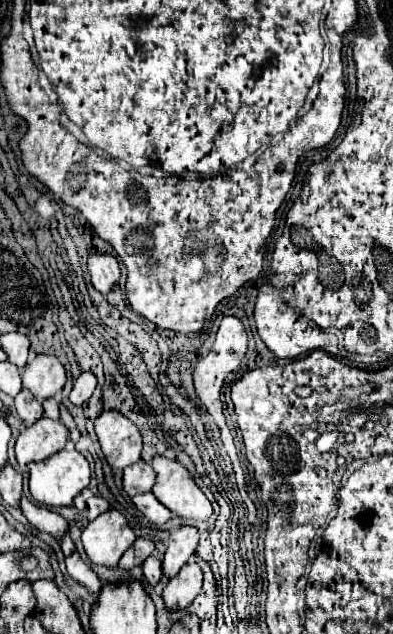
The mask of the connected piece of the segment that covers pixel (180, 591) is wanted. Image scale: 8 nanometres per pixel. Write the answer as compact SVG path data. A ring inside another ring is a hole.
M186 563L176 577L168 581L164 587L162 599L168 611L182 611L186 609L194 597L200 593L202 587L202 569L198 563Z

